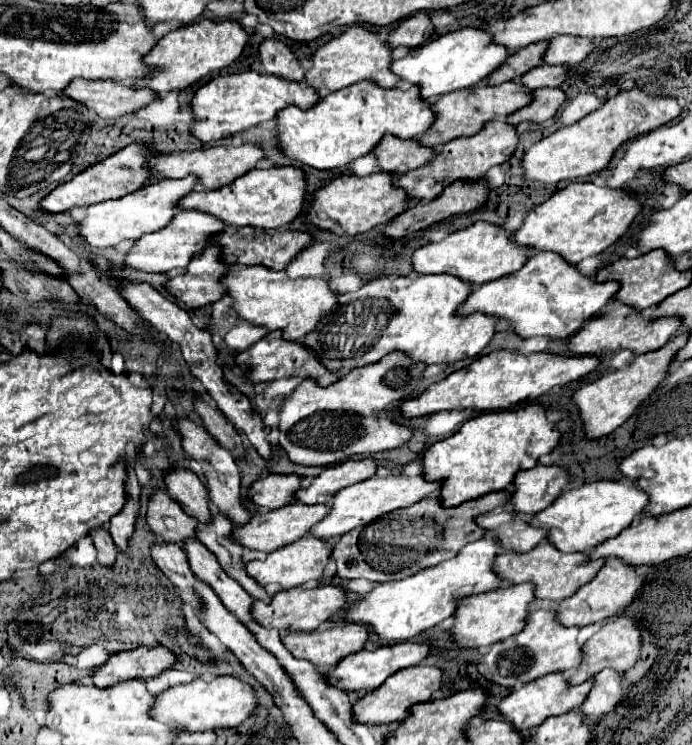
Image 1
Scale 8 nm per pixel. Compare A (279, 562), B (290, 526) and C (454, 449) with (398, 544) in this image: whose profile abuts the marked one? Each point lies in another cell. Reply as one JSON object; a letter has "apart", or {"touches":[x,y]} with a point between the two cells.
{"A":{"touches":[331,550]},"B":"apart","C":{"touches":[468,500]}}

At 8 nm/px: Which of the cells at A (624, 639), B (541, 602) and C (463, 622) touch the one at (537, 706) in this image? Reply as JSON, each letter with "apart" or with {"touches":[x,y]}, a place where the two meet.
{"A":{"touches":[575,684]},"B":"apart","C":"apart"}

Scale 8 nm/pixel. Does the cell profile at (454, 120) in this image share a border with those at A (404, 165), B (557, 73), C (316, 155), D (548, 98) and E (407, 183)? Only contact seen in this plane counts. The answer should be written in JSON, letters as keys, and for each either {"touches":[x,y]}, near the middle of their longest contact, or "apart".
{"A":{"touches":[422,145]},"B":{"touches":[524,86]},"C":{"touches":[431,124]},"D":{"touches":[522,107]},"E":{"touches":[471,134]}}

